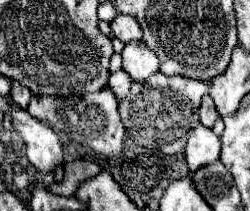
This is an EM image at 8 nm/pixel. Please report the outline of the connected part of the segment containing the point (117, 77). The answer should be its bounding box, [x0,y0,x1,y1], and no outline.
[107,70,131,100]

